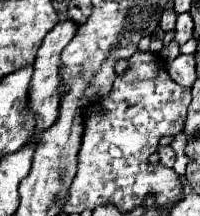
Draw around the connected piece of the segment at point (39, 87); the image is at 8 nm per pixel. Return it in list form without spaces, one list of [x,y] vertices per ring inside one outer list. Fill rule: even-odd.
[[[61,20],[55,24],[55,28],[45,36],[43,44],[37,50],[37,58],[35,58],[35,72],[33,72],[33,80],[31,80],[31,110],[37,114],[37,126],[35,132],[47,130],[55,124],[57,120],[57,112],[59,112],[59,98],[61,98],[61,90],[63,90],[63,78],[59,72],[59,64],[61,64],[61,52],[63,48],[73,40],[73,36],[77,34],[79,26],[73,20]]]

